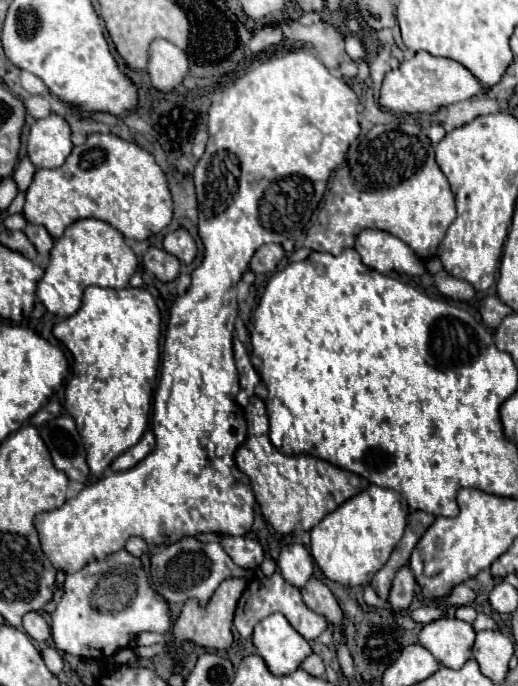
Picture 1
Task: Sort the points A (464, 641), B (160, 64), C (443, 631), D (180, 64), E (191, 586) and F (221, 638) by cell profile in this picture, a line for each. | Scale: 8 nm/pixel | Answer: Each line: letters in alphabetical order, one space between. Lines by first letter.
A C
B D
E
F

